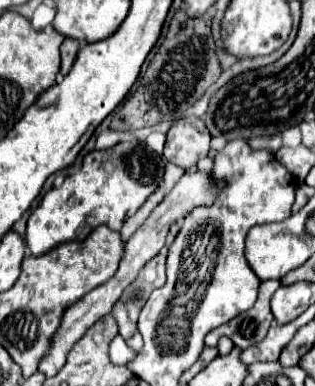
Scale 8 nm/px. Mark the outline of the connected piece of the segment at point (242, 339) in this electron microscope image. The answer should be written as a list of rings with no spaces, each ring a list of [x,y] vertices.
[[[280,280],[262,282],[254,308],[238,314],[230,322],[226,322],[226,324],[214,328],[212,332],[208,332],[206,334],[206,344],[216,346],[220,336],[232,338],[232,342],[242,350],[246,350],[252,344],[258,344],[266,336],[266,332],[268,332],[268,328],[274,320],[272,310],[270,310],[270,300],[272,300],[272,294],[278,290],[278,286],[280,286]]]

